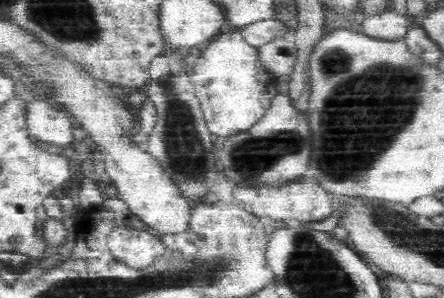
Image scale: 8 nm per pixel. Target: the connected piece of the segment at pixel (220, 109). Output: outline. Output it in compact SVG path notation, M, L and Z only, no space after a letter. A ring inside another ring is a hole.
M228 29L210 40L195 61L194 71L190 78L197 98L200 100L206 127L214 137L230 137L248 131L266 113L272 99L278 95L276 92L277 76L266 71L259 55L260 48L250 45L239 29Z

